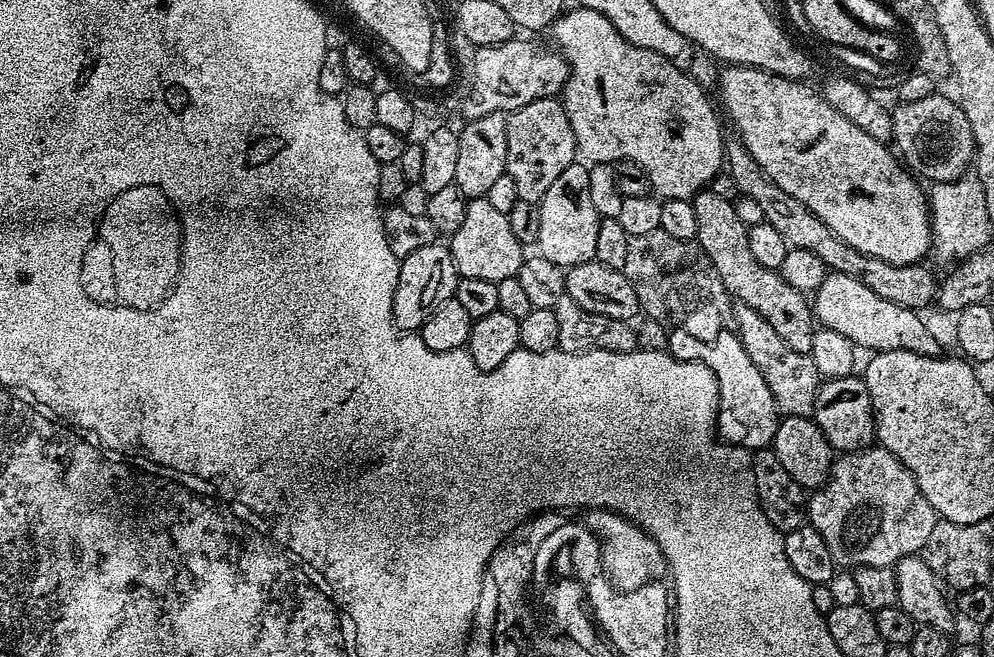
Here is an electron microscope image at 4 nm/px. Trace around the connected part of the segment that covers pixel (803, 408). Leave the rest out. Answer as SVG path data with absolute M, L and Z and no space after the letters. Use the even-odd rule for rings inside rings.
M737 303L734 311L735 335L740 337L746 354L750 354L750 362L758 366L766 386L770 386L770 394L776 403L777 413L781 417L811 417L822 396L822 377L814 364L814 358L807 352L799 352L786 346L786 342L782 342L782 338L770 326L770 322L766 322L766 318L762 318L762 314L758 314L756 310L750 310L750 306Z

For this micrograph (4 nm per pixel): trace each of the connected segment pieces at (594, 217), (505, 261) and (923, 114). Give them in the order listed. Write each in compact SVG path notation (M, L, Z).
M583 163L566 166L566 170L562 170L561 176L550 186L550 190L546 190L538 207L540 221L536 244L539 255L560 265L564 270L587 260L595 260L594 242L598 239L598 226L602 218L590 202L590 178L588 168Z
M472 198L466 206L466 218L462 218L462 226L450 237L452 260L456 263L456 271L466 278L486 278L501 280L517 275L526 259L526 248L514 238L510 231L508 213L494 210L487 198Z
M940 95L918 98L918 102L897 103L891 109L892 140L900 147L901 157L910 155L912 148L916 151L921 177L924 175L928 182L948 183L969 171L976 155L976 143L963 108L953 97L951 100Z

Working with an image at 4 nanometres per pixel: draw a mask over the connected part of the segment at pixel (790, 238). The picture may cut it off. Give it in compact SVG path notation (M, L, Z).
M725 135L724 159L727 175L731 176L736 183L737 193L758 202L758 207L762 209L764 215L764 223L774 226L774 230L778 230L778 234L782 234L782 238L787 242L789 248L801 248L810 250L810 254L818 254L818 258L822 258L822 262L829 270L841 272L850 278L859 278L864 281L866 286L870 286L870 290L874 290L874 294L878 294L890 302L898 302L898 306L924 310L928 303L930 305L933 303L934 282L932 286L932 272L927 268L927 263L891 264L882 262L878 258L862 254L858 250L854 250L854 246L842 242L836 237L834 230L830 230L830 226L826 226L826 222L822 222L822 218L818 218L806 206L802 206L802 202L798 202L798 198L786 194L786 190L782 190L782 186L778 186L778 182L774 182L774 178L770 178L766 174L766 170L762 170L762 166L758 166L758 162L754 162L750 150L746 150L739 135Z

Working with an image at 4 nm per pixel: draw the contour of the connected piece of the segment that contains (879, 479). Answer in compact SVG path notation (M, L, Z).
M879 446L843 453L824 483L806 500L807 523L822 534L837 565L852 570L862 566L892 568L902 558L923 553L937 519L914 474L897 456Z

